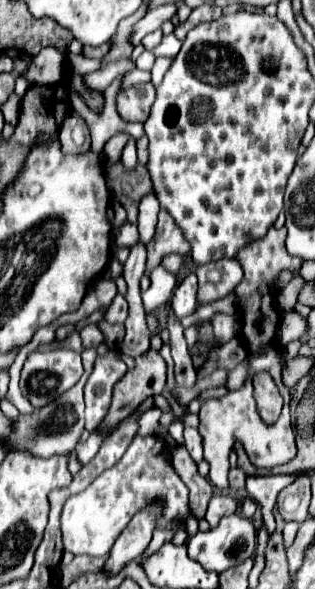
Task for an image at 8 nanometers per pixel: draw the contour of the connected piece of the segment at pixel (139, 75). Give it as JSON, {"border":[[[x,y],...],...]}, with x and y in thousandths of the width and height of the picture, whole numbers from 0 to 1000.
{"border":[[[438,115],[422,117],[403,124],[384,141],[384,151],[403,151],[410,146],[438,139],[473,139],[479,136],[479,124],[473,121],[441,119]]]}

